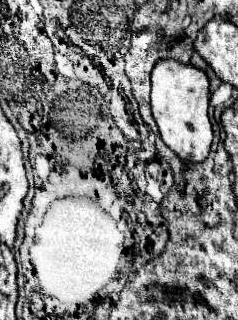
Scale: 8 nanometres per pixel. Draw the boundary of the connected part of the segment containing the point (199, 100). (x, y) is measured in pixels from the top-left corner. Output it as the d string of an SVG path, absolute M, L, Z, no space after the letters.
M158 61L152 69L152 115L162 141L184 161L200 163L212 145L212 123L208 117L210 83L202 69L178 61Z

